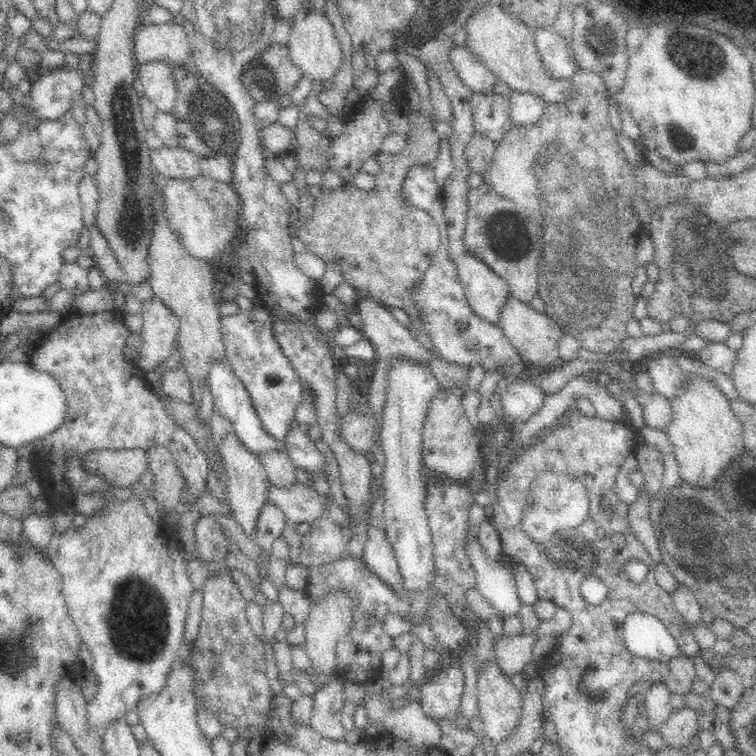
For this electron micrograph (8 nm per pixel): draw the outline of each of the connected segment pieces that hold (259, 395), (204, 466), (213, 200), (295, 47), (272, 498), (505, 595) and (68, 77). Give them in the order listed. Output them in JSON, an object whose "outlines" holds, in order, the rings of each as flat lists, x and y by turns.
{"outlines":[[[254,304,252,310,221,316,218,326,227,362,235,376,244,383,268,436,281,442,286,434,287,424,294,419,296,405,302,399,302,386,301,379,279,345,271,319,264,311,266,310,261,304]],[[75,310,66,311,54,328,50,339,39,339,30,345,31,351,28,364,36,371,50,373,62,387,67,398,68,412,66,422,60,430,48,435,40,443,38,451,33,453,35,463,33,474,41,484,43,491,42,501,49,501,54,508,67,510,74,509,74,496,81,497,88,494,99,494,107,499,110,496,110,488,115,484,104,477,100,471,88,471,86,456,90,452,122,452,122,450,150,450,154,446,163,446,170,451,174,460,178,462,179,469,186,477,188,490,186,490,185,502,191,502,200,491,204,490,209,464,205,452,195,443,194,438,185,430,170,420,164,412,159,396,152,392,146,382,146,372,131,362,125,354,127,336,129,330,124,325,123,312,107,311,90,315,90,312]],[[198,173,195,177,176,177,166,181,162,186,167,217,175,231,182,234,186,249,197,258,208,260,226,253,226,246,230,244,232,236,236,234,239,217,239,198,232,184,221,183]],[[311,9,310,12,297,18,296,24,291,28,291,36,286,45,289,48,289,57,293,60,293,63,303,75,310,77,312,82,328,78,333,80,343,54,334,35,332,24,324,15,320,15,317,10]],[[268,483,265,490,266,503,275,505,282,511,289,525,312,522,324,514,326,498,314,491,308,484,294,483,289,487,279,487]],[[478,540,474,544,467,544,466,551,470,561,472,561,472,568,475,570,475,587,479,590,484,600,496,610,502,618,519,618,521,611,527,608,518,595,518,587,513,573,500,562,494,562,484,554,482,547,478,544]],[[81,52,79,69,65,67,33,77,29,91,32,114,44,121,53,121,68,112,78,103,84,88,81,74,91,69,92,60,92,54]]]}

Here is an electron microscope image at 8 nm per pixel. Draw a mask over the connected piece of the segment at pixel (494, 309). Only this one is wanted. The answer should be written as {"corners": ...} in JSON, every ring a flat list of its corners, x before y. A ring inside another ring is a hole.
{"corners":[[465,249,460,258,453,260,457,281,474,313,496,324,510,290,508,284,484,260,478,259,478,256]]}

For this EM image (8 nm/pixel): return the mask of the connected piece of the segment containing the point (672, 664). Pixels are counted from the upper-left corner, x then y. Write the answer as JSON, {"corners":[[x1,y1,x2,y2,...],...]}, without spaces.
{"corners":[[682,652,669,662,667,666,668,674,662,679,662,683,667,686,670,694,684,696,692,693,690,689,692,680,697,676,692,663,693,659]]}

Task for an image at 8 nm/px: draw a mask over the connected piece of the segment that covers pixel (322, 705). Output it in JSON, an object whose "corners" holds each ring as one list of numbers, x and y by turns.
{"corners":[[341,678,331,680,325,689,313,695,313,718,309,726,324,739,340,741,345,738,345,727,340,719,345,703,344,683]]}

